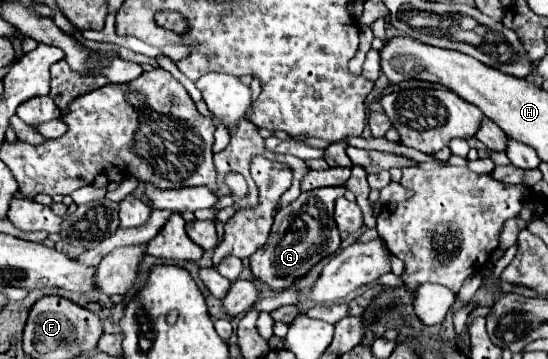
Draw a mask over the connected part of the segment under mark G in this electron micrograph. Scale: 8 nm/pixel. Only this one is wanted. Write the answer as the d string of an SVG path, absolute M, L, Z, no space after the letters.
M314 189L310 193L300 193L296 201L282 207L274 217L274 225L266 245L250 257L254 281L268 283L272 291L288 289L296 279L308 275L316 263L336 253L342 239L332 213L334 201L340 195L344 195L344 189Z

